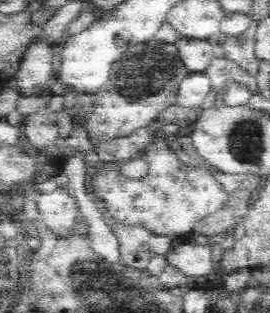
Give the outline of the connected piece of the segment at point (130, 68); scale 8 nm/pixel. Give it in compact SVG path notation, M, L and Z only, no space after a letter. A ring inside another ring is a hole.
M156 38L125 51L113 63L112 69L109 83L105 87L101 87L99 93L95 93L95 95L77 95L77 107L87 114L86 128L92 146L131 135L136 129L147 127L147 125L153 123L167 107L174 105L178 85L184 80L184 77L190 74L190 71L185 69L181 58L178 56L176 45L161 43Z

